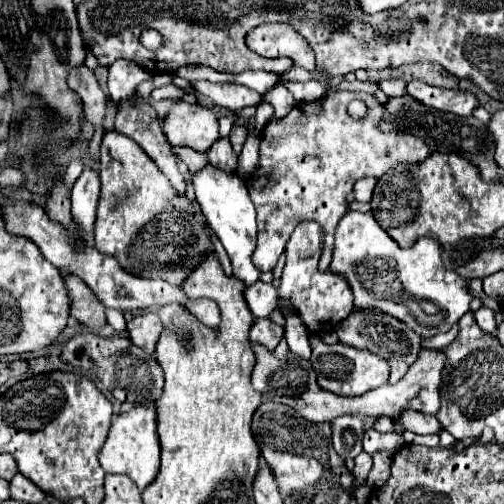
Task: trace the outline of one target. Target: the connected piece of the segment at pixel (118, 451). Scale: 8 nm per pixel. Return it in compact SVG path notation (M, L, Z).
M139 405L129 413L113 417L109 437L99 453L99 461L105 473L127 475L143 491L151 485L159 473L159 437L157 437L157 413L153 405Z

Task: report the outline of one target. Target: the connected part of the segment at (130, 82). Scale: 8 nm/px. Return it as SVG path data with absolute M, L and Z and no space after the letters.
M119 59L109 67L109 97L113 101L131 99L137 85L147 79L151 79L151 77L147 77L145 69L137 67L135 63L129 63L125 59Z

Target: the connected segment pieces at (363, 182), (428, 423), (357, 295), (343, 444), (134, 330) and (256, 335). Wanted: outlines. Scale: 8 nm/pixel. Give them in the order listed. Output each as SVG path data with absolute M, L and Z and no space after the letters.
M359 179L353 187L353 197L359 203L369 203L371 195L373 195L373 187L375 187L375 179Z
M403 411L403 413L399 415L399 423L401 423L405 429L409 429L409 431L413 431L413 433L417 433L417 435L429 435L429 433L439 435L439 433L443 431L443 427L441 427L441 423L437 421L437 417L433 417L433 415L423 415L423 413L419 413L419 411Z
M349 211L339 221L329 271L347 279L357 311L379 309L407 323L423 339L447 333L473 301L469 281L443 267L441 247L435 239L421 237L415 245L403 249L379 227L371 213Z
M343 415L331 421L333 425L333 447L341 459L355 459L363 447L361 439L365 435L365 425L359 417Z
M143 313L143 315L135 315L129 323L127 323L127 331L131 341L141 347L143 351L147 351L147 355L155 353L155 345L159 339L163 325L159 321L157 313Z
M255 319L255 325L251 327L251 343L269 347L273 351L285 335L285 329L275 325L271 319Z

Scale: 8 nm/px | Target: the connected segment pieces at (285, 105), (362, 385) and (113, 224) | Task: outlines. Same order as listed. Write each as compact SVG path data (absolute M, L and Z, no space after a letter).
M277 87L273 95L267 95L265 101L275 107L275 113L271 115L271 119L283 119L295 107L295 99L285 87Z
M311 335L309 341L311 341L311 349L313 349L311 365L317 375L319 387L323 387L325 391L331 391L331 393L343 395L343 397L357 397L357 395L363 395L363 393L387 383L389 365L379 355L373 355L369 351L361 351L355 347L347 347L343 343L327 345L321 341L319 335Z
M119 131L105 133L101 141L99 177L101 177L101 197L97 207L93 245L101 253L113 255L125 271L145 279L163 279L163 281L169 281L171 285L179 285L189 275L189 271L199 265L203 255L213 249L213 243L203 227L205 217L199 205L197 203L191 205L187 197L179 197L173 191L169 179L157 169L157 165L133 139L127 139Z

